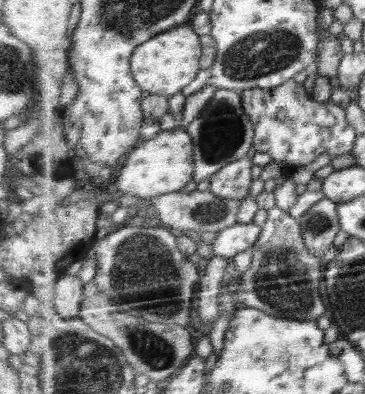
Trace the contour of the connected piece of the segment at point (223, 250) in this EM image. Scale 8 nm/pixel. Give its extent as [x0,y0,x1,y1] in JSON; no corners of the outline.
[213,223,264,259]

